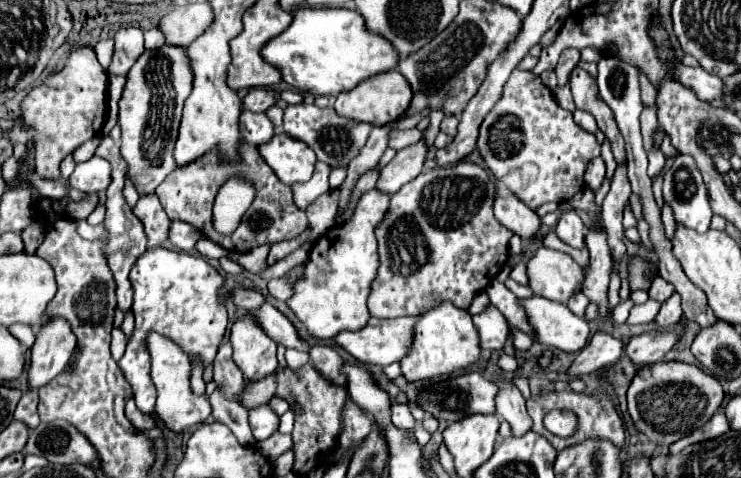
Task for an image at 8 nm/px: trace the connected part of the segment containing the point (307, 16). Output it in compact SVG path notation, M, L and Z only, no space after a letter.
M300 9L294 13L292 25L268 41L262 53L268 63L282 71L284 83L316 97L350 91L368 77L396 69L400 61L394 45L370 31L364 17L350 9Z

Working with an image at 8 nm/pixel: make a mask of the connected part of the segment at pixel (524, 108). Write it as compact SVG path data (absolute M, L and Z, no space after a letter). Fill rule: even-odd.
M520 69L512 71L508 85L504 87L504 97L482 121L478 149L494 177L530 209L550 201L568 201L582 189L588 161L600 155L596 137L578 127L572 113L562 109L554 97L548 97L548 87L540 77Z

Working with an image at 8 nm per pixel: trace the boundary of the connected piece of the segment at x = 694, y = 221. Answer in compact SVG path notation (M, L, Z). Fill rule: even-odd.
M678 155L672 169L664 175L664 201L672 205L674 219L684 221L684 225L688 225L690 229L704 233L710 227L712 209L710 209L710 201L708 201L708 191L704 187L702 173L696 167L696 161L692 155Z

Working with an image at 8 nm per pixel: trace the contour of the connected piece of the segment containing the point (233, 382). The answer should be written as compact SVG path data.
M228 341L218 347L218 355L214 359L214 381L218 383L218 387L224 389L226 397L230 401L238 401L240 389L244 389L244 385L248 385L248 381L244 381L244 375L240 373L240 369L236 369L236 365L234 365L232 345L228 345Z

